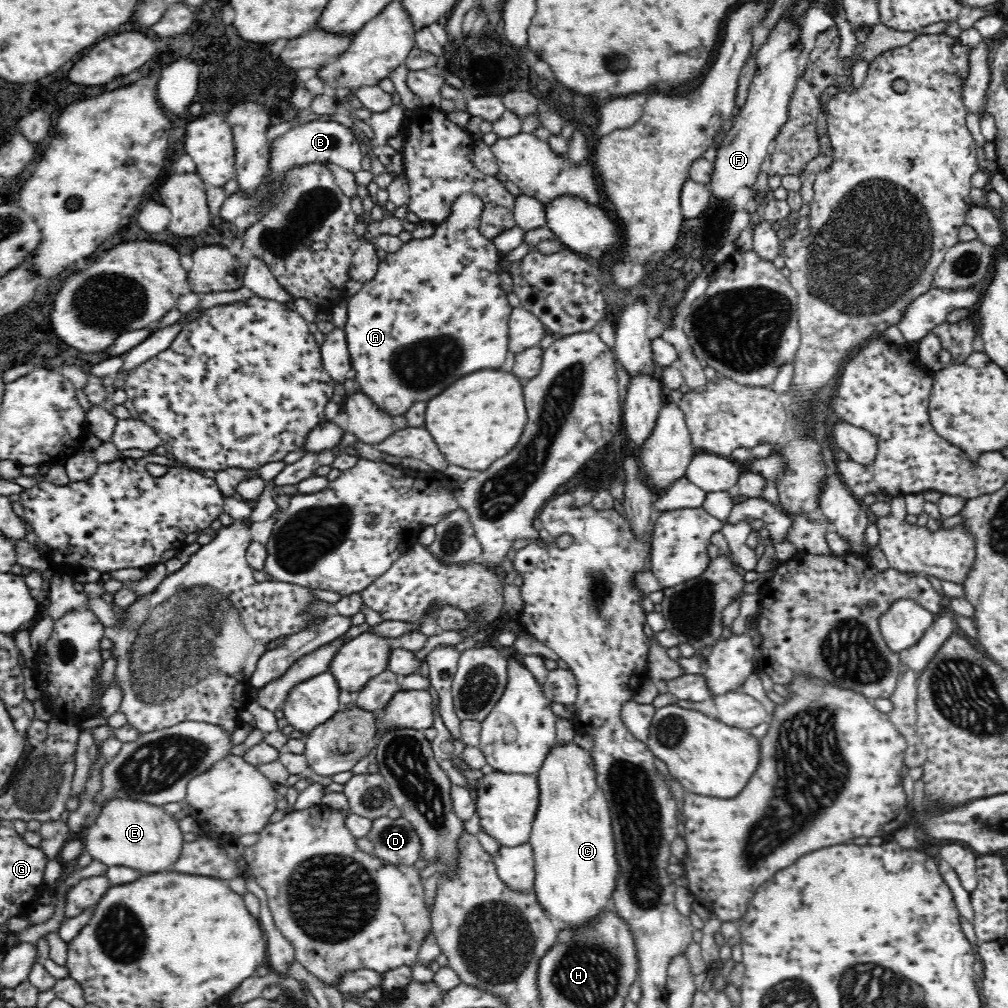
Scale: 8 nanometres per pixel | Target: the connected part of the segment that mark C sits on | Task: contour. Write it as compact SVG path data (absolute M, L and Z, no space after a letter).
M574 739L550 747L548 755L536 774L539 805L529 834L529 845L534 858L534 891L538 902L544 904L553 916L562 918L566 927L580 926L596 916L612 892L617 879L615 840L611 823L611 812L604 791L598 786L594 772L594 757L590 751L574 742Z

